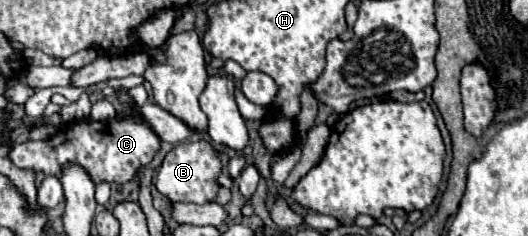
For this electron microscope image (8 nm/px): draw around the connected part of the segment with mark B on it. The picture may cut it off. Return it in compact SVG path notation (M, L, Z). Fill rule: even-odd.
M204 139L200 141L190 141L174 147L172 151L166 153L160 169L156 171L154 185L156 189L166 195L170 201L192 201L192 203L204 203L204 201L214 201L220 185L218 185L218 175L222 173L222 163L220 163L220 153Z

